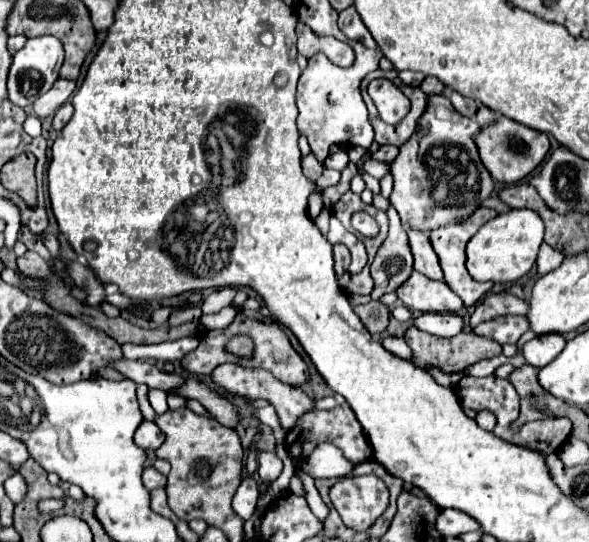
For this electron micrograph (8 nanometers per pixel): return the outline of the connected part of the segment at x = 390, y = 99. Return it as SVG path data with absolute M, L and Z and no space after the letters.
M386 78L370 80L368 94L386 124L398 124L410 110L410 100L394 82Z

